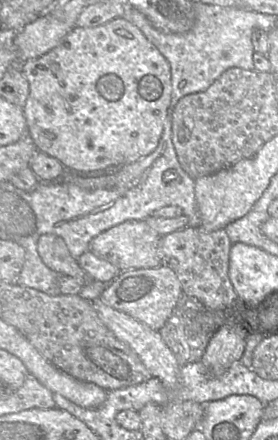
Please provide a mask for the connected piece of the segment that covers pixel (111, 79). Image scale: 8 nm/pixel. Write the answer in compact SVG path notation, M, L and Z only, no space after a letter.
M125 16L114 18L96 27L74 26L56 47L38 58L27 60L19 67L29 83L29 95L23 107L28 133L33 139L37 150L59 160L66 170L89 172L105 169L108 166L123 166L144 158L157 148L163 133L167 109L172 98L170 65L140 29Z

